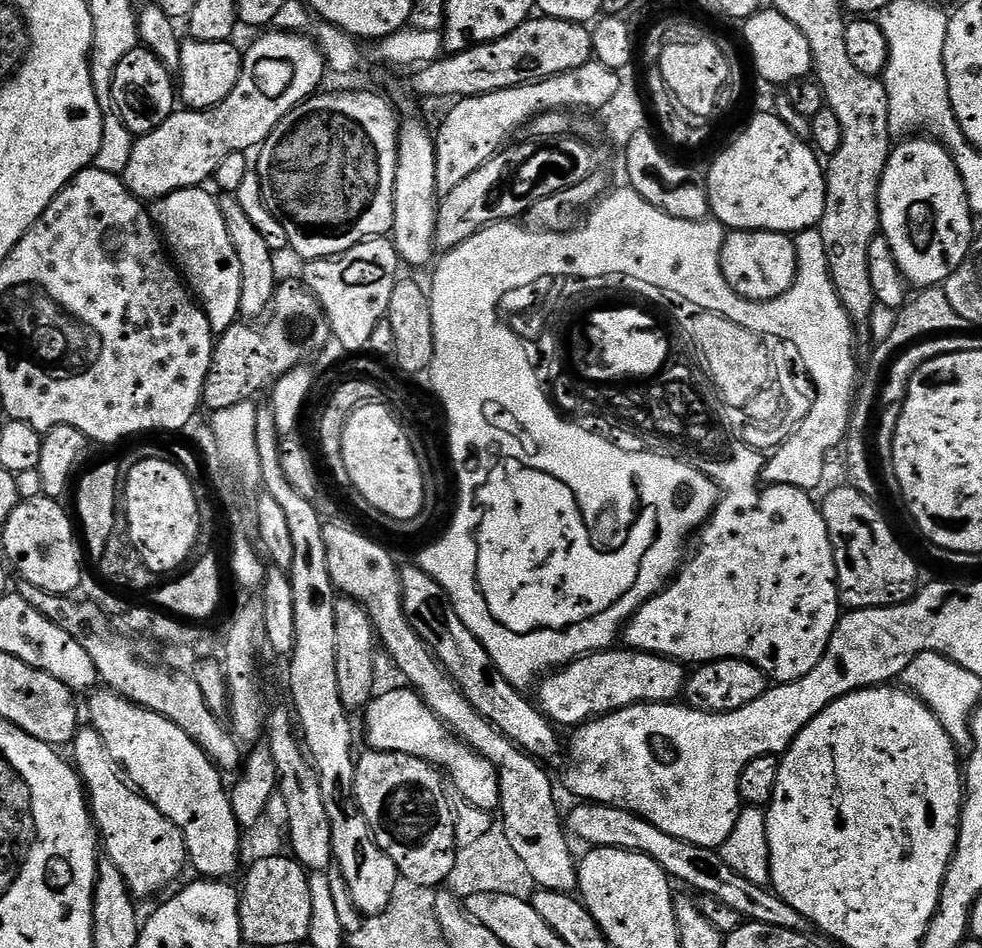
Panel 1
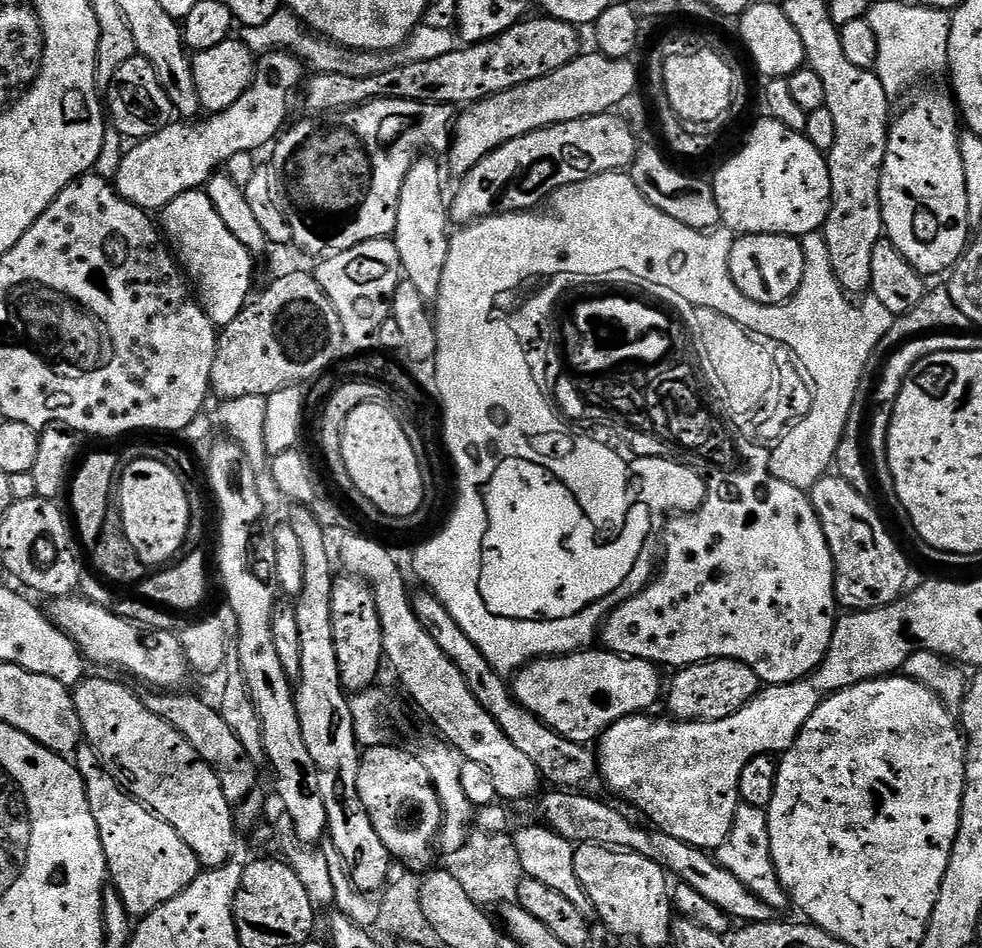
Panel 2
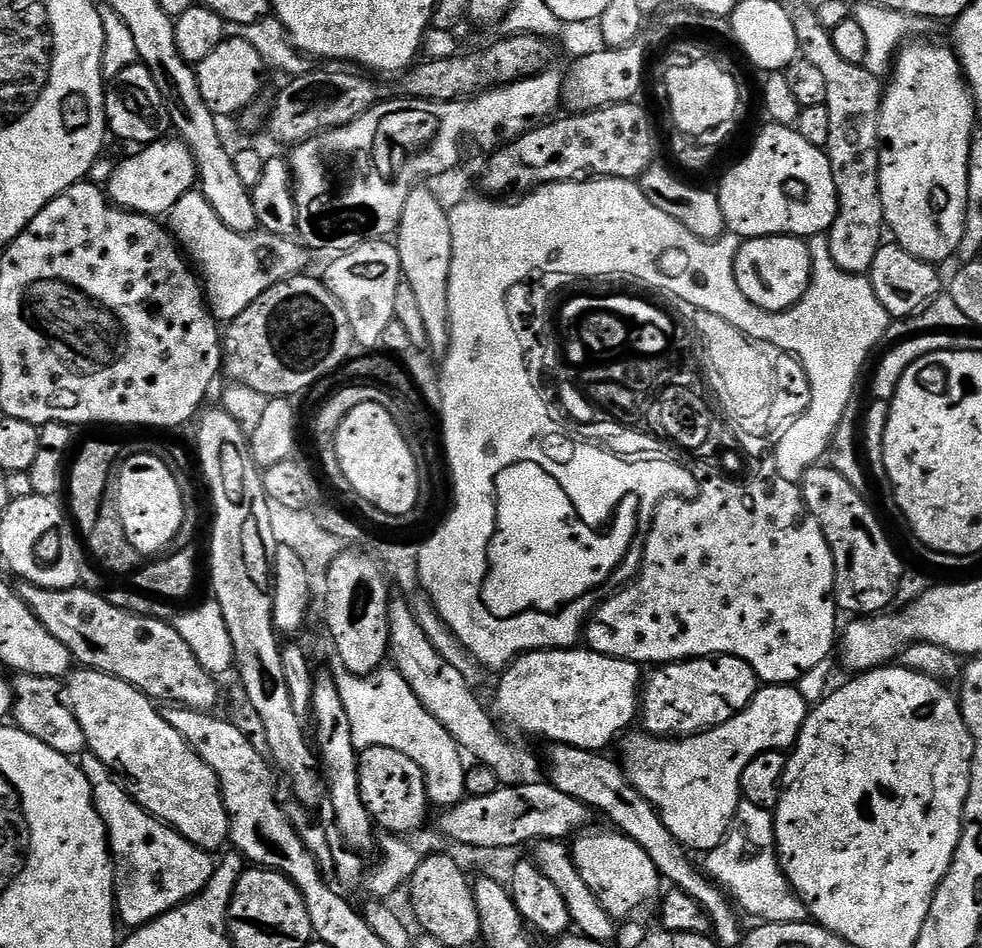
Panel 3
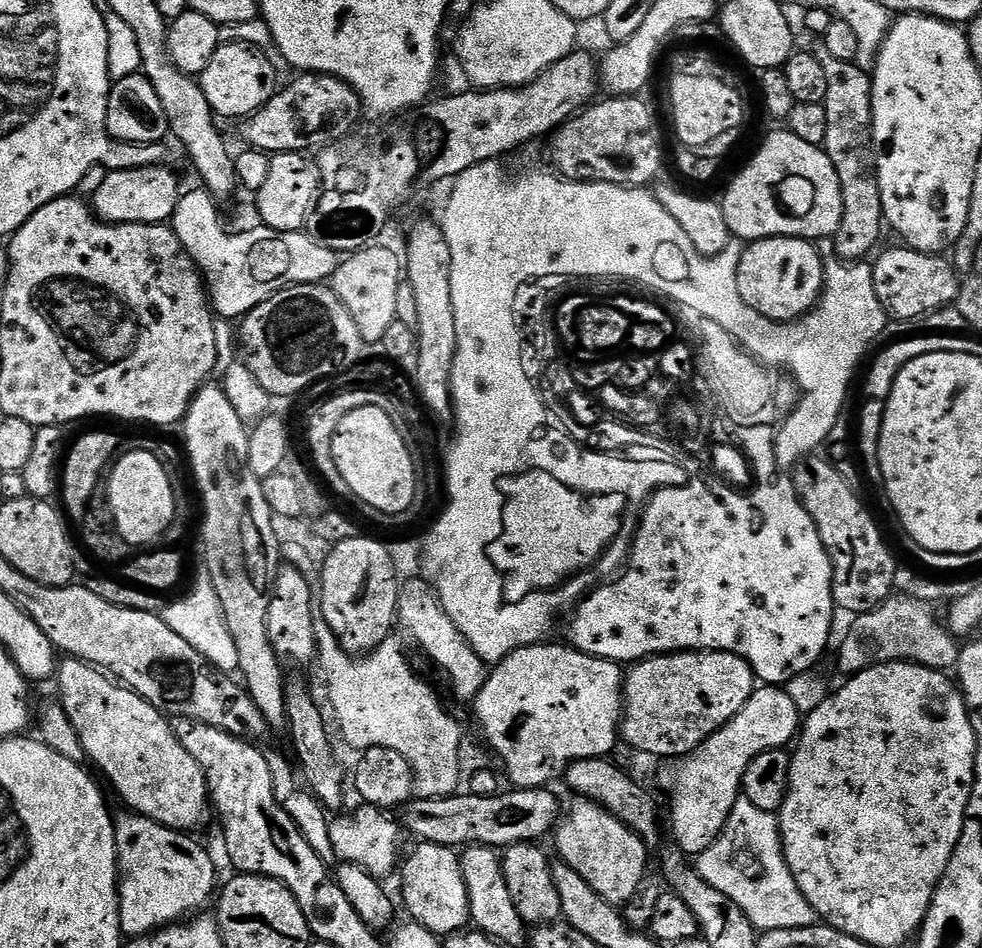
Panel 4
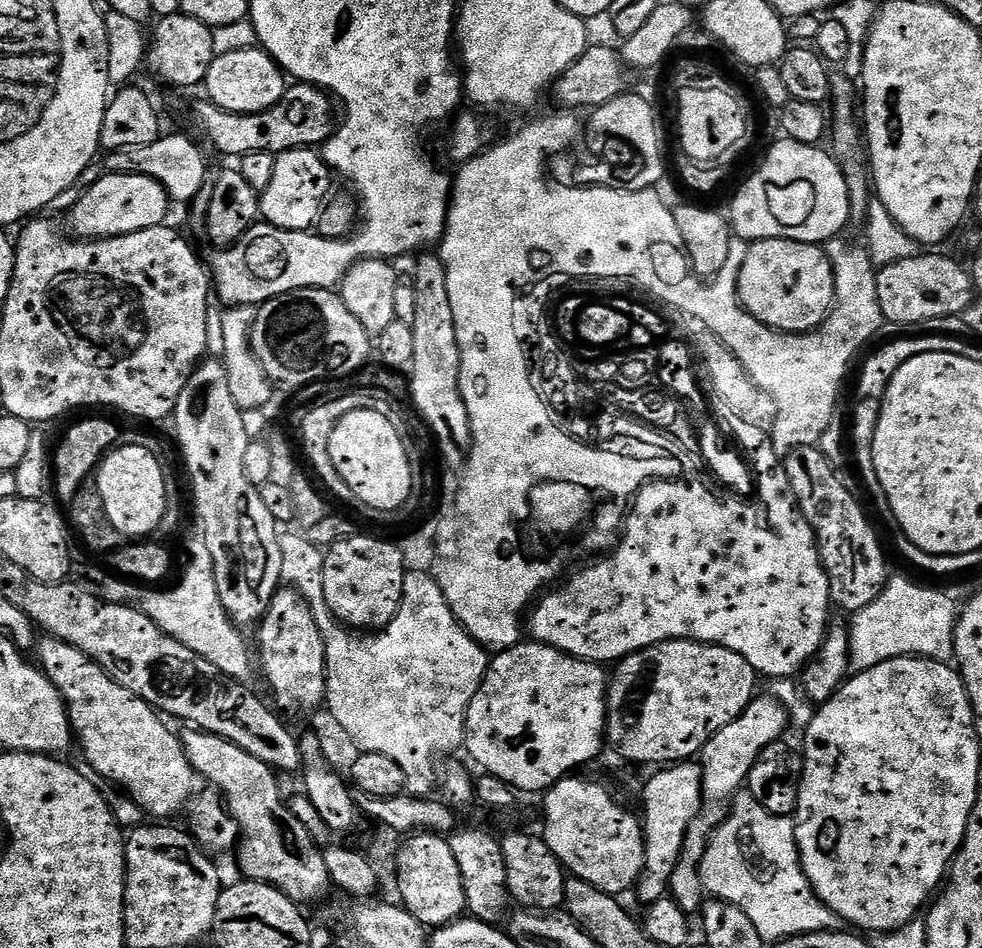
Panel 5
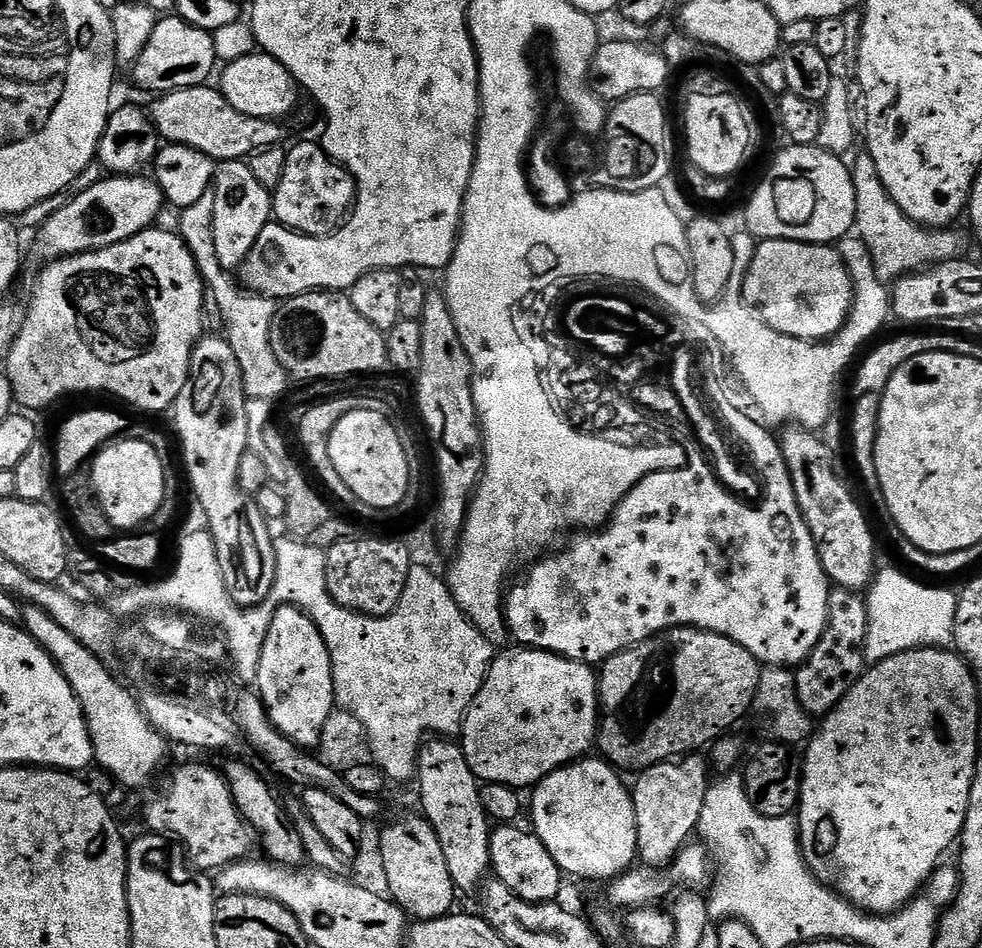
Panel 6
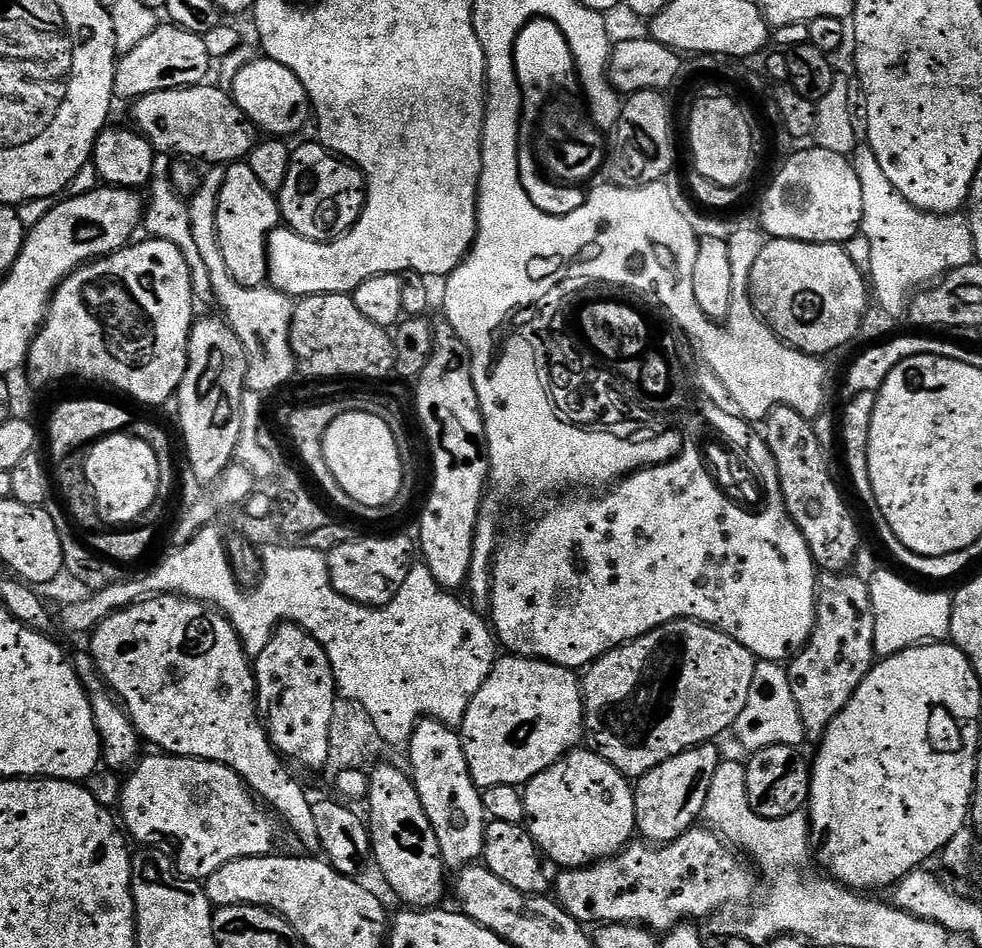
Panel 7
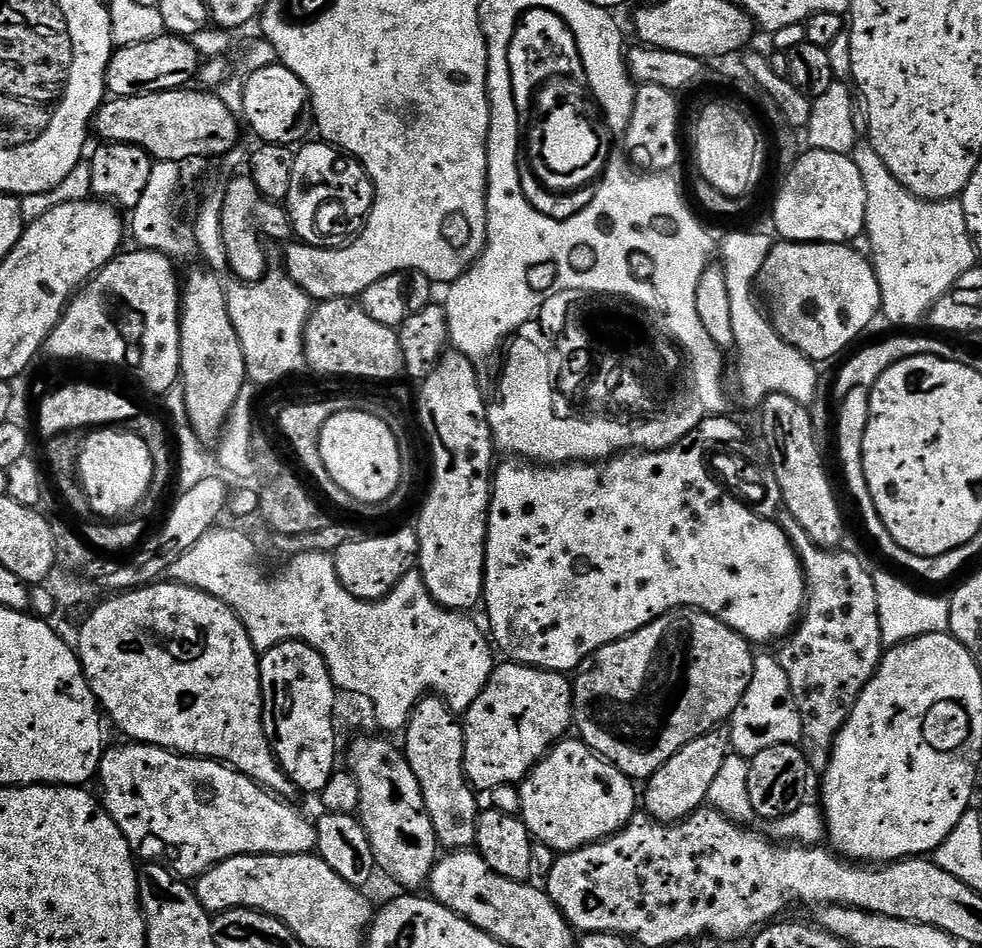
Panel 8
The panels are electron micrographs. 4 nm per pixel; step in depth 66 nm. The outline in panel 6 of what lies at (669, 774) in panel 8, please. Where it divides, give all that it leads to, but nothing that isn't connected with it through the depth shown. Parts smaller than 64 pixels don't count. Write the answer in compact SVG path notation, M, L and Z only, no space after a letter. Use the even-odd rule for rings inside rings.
M690 754L677 760L664 761L653 767L643 769L637 776L638 780L632 784L632 801L634 802L635 821L638 825L637 857L647 868L661 870L669 867L677 853L689 841L688 837L694 830L696 824L701 823L702 815L707 803L709 765L699 757L698 754Z

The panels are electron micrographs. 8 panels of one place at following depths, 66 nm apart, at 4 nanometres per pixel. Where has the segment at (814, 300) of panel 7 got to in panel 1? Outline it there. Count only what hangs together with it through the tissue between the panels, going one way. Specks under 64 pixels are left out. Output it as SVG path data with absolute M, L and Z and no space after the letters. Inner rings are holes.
M729 231L720 251L720 265L726 282L747 300L773 300L796 280L795 239L787 232L737 232Z

